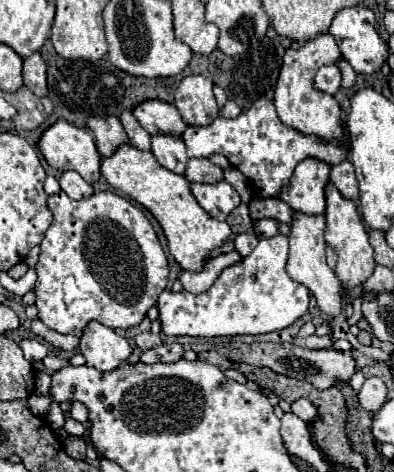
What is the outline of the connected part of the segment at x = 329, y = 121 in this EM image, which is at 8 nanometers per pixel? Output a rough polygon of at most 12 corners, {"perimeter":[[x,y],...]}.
{"perimeter":[[330,34],[286,48],[274,90],[280,120],[322,140],[342,134],[334,96],[314,88],[342,60]]}

